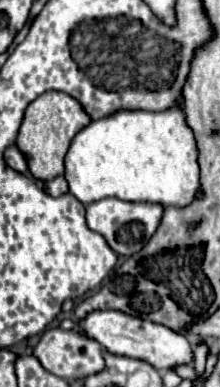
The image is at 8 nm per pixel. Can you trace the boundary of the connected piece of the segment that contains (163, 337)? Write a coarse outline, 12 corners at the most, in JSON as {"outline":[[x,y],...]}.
{"outline":[[92,311],[84,333],[114,355],[158,371],[194,363],[186,335],[126,315]]}

